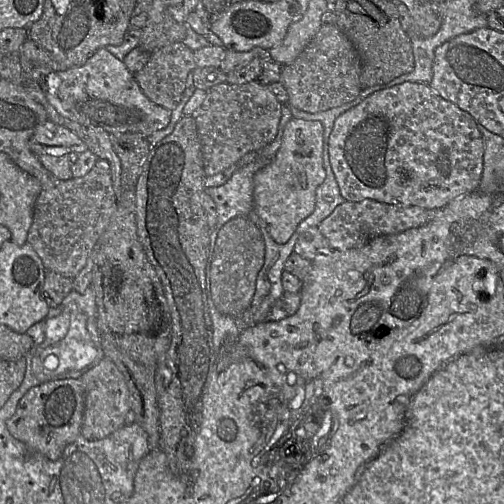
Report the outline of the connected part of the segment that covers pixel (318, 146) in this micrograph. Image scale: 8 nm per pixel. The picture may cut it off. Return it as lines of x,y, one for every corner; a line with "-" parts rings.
292,118
285,126
280,147
275,156
253,176
253,202
258,217
266,224
271,238
277,244
286,243
299,223
307,218
315,207
317,187
324,181
323,168
324,128
319,121

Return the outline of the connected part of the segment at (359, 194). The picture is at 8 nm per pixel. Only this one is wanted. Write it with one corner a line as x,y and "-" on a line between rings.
403,82
374,92
360,104
341,114
335,120
329,136
328,154
340,194
345,201
359,202
371,199
395,206
441,209
454,199
477,191
483,174
484,142
481,133
477,129
477,122
469,113
461,110
454,103
443,99
426,83

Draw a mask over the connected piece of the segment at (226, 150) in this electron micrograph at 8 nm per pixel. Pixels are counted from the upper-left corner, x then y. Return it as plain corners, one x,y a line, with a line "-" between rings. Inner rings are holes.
256,80
241,85
221,83
206,90
202,104
192,113
201,143
203,167
206,176
212,176
238,166
239,160
248,153
259,152
271,143
278,131
282,116
282,105
270,91
268,85

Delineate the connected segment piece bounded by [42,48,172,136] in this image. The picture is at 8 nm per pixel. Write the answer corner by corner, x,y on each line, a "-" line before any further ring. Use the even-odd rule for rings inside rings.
105,48
98,49
82,65
50,72
42,79
42,86
62,116
102,128
109,134
138,133
149,136
170,122
172,110
151,102
123,61

